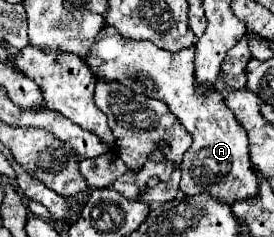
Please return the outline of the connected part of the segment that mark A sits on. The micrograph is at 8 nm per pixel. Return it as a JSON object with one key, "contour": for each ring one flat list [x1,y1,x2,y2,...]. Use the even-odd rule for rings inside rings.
{"contour":[[103,28,95,38,93,50,89,50,85,64,91,68,97,80,115,80,123,86,129,86,137,94,163,100,177,120,187,128,187,132,193,136,193,144,181,162,183,178,179,190,185,196,207,192,213,198,225,200,229,204,251,198,257,194,257,176,249,160,247,134,243,126,237,124,233,112,225,106,225,100,215,86,209,86,207,92,197,90,193,56,193,48,173,54,153,46,147,40,121,38,117,30]]}

